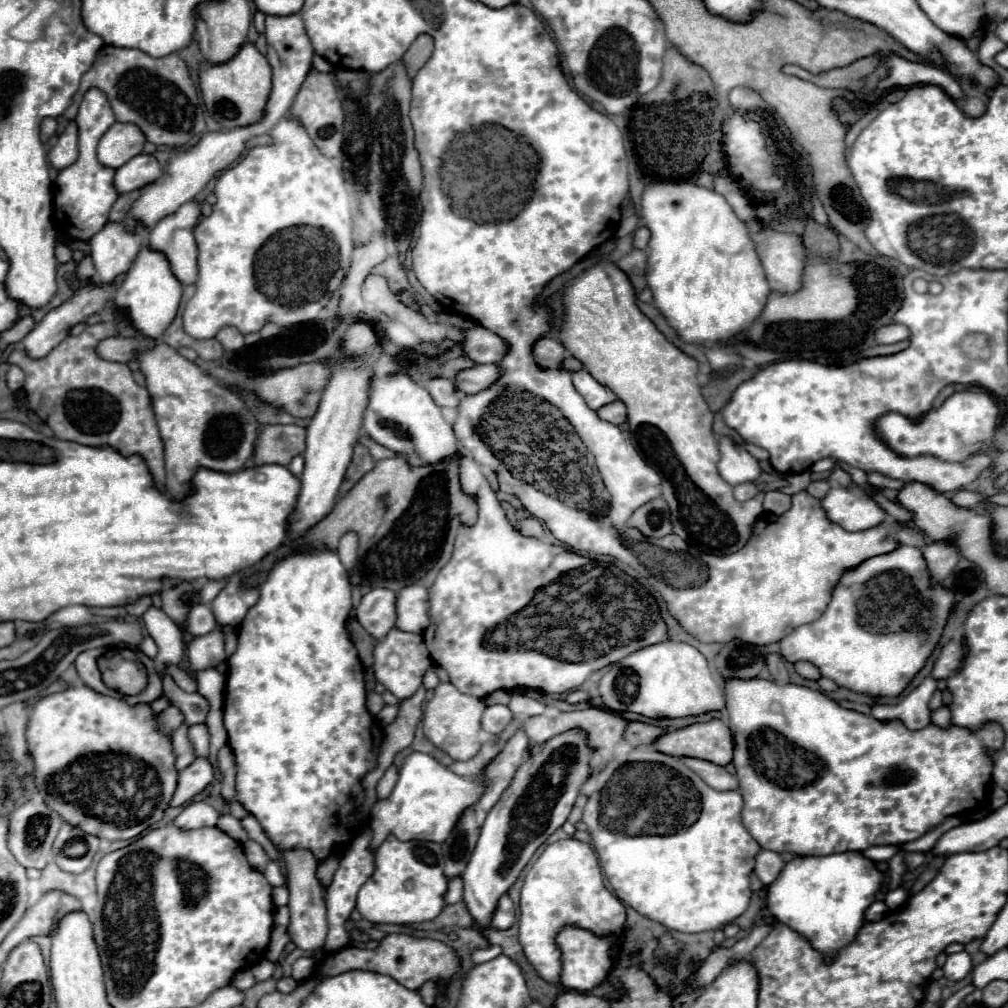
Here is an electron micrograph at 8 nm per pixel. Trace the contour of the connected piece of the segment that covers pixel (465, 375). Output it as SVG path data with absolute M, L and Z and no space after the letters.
M477 364L475 368L459 372L455 382L457 382L457 388L461 392L477 394L477 392L493 386L493 382L497 382L497 378L501 378L499 364Z

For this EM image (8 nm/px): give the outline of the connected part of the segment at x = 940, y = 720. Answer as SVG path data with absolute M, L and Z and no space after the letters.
M941 706L939 710L933 710L931 712L931 722L933 724L937 724L937 726L949 726L951 724L951 712L949 712L949 708L947 706Z

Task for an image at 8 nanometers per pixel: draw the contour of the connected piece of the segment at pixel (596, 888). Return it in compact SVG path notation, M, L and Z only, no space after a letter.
M575 838L557 840L545 846L541 856L525 874L519 912L519 942L525 956L539 976L553 984L559 984L561 974L561 950L555 944L555 936L563 926L579 926L597 936L625 930L625 908L603 886L595 852L589 844Z

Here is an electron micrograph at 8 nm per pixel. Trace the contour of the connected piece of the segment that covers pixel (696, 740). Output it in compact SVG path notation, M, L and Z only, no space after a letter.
M721 720L697 722L663 734L655 742L657 750L671 756L693 756L725 766L733 760L731 730Z

